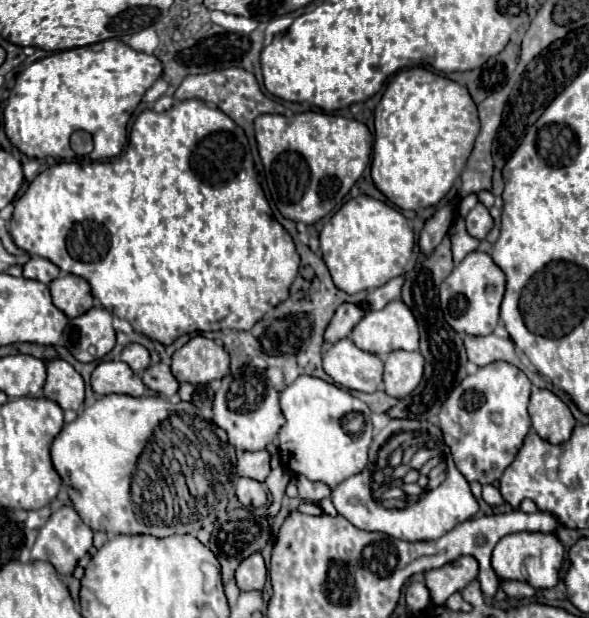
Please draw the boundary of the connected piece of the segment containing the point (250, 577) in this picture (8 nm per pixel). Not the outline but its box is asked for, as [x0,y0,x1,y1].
[235,553,267,591]

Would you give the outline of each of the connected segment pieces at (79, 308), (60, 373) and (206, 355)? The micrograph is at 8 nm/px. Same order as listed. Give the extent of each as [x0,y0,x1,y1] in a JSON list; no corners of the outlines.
[[51,275,93,317],[43,359,85,411],[173,337,229,385]]

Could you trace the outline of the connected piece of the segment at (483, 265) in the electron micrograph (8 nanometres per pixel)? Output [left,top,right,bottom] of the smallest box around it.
[441,253,505,335]

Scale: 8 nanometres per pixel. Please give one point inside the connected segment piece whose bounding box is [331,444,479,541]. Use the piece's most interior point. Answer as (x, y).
(439, 510)

